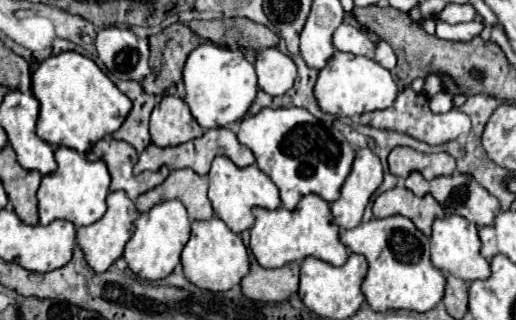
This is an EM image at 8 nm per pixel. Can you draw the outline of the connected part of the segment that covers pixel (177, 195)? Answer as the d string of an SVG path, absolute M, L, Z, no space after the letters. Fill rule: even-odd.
M178 169L178 171L170 171L164 183L140 195L136 199L136 209L144 213L162 201L178 199L186 205L190 221L212 219L214 209L206 193L208 193L208 177L196 175L192 169Z

